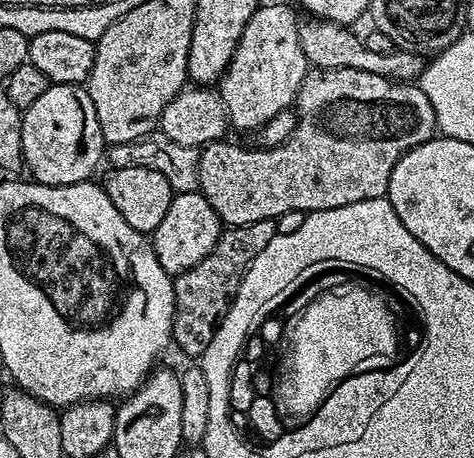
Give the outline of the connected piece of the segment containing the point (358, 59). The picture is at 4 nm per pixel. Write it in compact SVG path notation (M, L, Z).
M303 20L298 26L298 34L307 66L316 69L352 67L356 71L372 71L376 75L388 77L391 81L399 83L414 83L421 78L424 68L423 54L396 47L391 53L376 55L376 51L368 51L365 40L361 36L357 37L354 31L353 28L337 25L331 21Z

